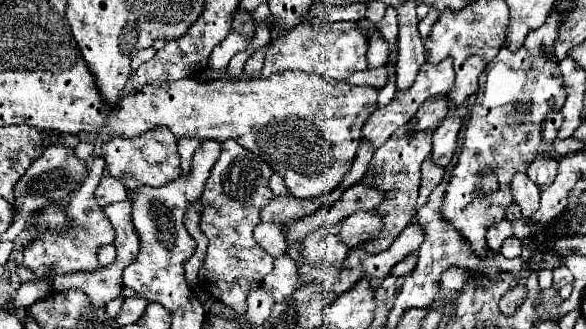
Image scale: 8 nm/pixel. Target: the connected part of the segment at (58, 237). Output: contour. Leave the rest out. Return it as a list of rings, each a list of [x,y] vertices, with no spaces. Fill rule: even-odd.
[[[99,156],[93,160],[89,168],[87,180],[81,184],[81,188],[71,196],[69,202],[69,216],[73,216],[73,228],[65,228],[65,232],[47,232],[45,236],[33,240],[25,250],[23,250],[23,264],[35,272],[35,278],[47,278],[53,280],[57,274],[69,274],[69,272],[79,272],[79,270],[97,270],[101,268],[97,262],[97,248],[103,246],[105,242],[113,242],[113,228],[103,214],[103,210],[97,206],[97,200],[93,196],[101,176],[105,170],[105,160]]]

